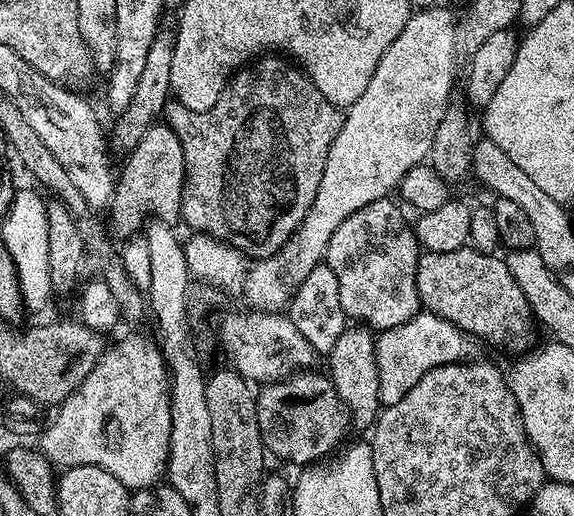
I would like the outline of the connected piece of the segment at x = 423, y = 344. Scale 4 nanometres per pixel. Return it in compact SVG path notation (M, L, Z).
M419 312L407 324L399 324L390 330L382 330L376 335L377 367L379 368L379 396L382 407L399 404L419 380L431 368L439 368L452 362L468 362L476 359L478 339L463 332L455 324L440 318L438 314Z

